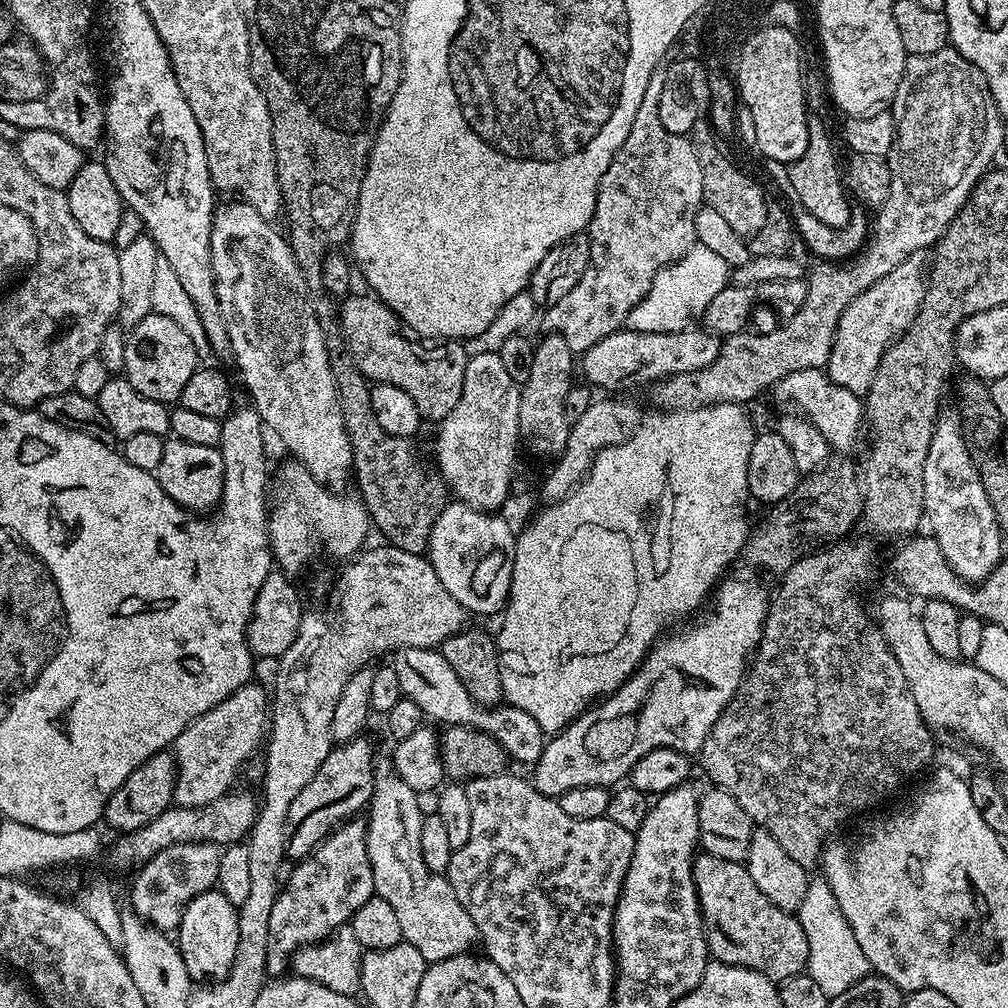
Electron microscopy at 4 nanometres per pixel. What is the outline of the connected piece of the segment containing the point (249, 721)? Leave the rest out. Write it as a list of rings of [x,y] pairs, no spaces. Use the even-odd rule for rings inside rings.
[[[249,682],[234,690],[230,698],[218,702],[214,710],[206,710],[206,714],[178,734],[174,745],[176,781],[172,799],[175,807],[206,806],[227,796],[240,767],[259,744],[261,747],[270,724],[270,692],[256,683]]]

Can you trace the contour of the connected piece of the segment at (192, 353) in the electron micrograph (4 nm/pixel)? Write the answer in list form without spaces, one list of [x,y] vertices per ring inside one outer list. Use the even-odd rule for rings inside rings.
[[[153,314],[142,318],[142,322],[138,322],[138,326],[128,332],[123,375],[134,386],[134,390],[138,390],[138,394],[146,394],[146,398],[154,398],[158,402],[171,405],[179,401],[182,386],[186,386],[186,382],[190,382],[190,374],[196,372],[198,367],[196,356],[198,350],[194,342],[190,342],[190,334],[186,334],[186,330],[178,326],[178,322],[170,322],[170,318]]]

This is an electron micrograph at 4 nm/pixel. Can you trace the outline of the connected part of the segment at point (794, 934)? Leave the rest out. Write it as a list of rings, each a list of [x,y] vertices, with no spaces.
[[[700,854],[697,855],[695,864],[692,865],[690,880],[694,885],[695,903],[699,904],[700,912],[704,916],[708,951],[715,963],[749,968],[773,982],[790,980],[807,969],[810,946],[806,940],[806,930],[802,930],[800,925],[799,915],[774,906],[774,902],[770,902],[770,898],[766,898],[766,894],[758,890],[754,878],[750,878],[748,869],[743,863]]]

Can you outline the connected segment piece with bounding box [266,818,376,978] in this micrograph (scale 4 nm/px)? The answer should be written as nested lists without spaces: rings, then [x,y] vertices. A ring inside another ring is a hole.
[[[349,819],[295,865],[290,882],[281,887],[274,902],[274,910],[270,910],[270,942],[266,958],[269,977],[279,978],[285,975],[290,958],[298,949],[317,944],[319,940],[326,940],[337,928],[345,927],[351,921],[352,915],[374,895],[376,887],[370,866],[367,838],[367,823],[363,819]]]

